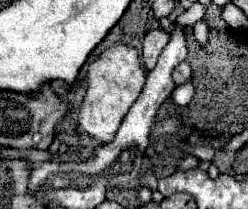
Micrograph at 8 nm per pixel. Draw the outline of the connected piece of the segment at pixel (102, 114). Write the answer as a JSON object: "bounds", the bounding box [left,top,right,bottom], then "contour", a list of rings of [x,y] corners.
{"bounds":[77,42,145,142],"contour":[[[117,42],[111,48],[103,50],[99,58],[89,64],[87,70],[87,88],[81,108],[77,112],[79,126],[99,142],[111,142],[129,106],[137,100],[143,84],[145,84],[145,72],[139,54],[133,46]]]}

